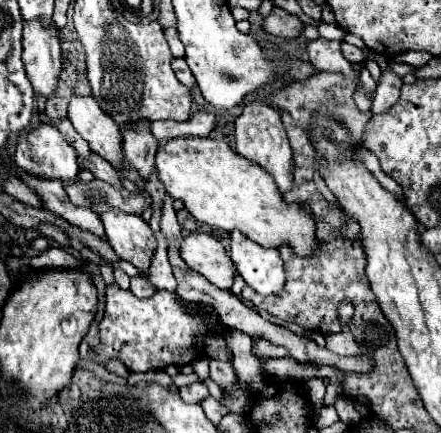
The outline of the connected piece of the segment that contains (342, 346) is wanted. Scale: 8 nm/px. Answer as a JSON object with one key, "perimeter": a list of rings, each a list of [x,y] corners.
{"perimeter":[[[343,327],[343,331],[339,333],[331,333],[325,337],[325,347],[331,351],[331,353],[337,353],[337,355],[357,355],[359,353],[359,345],[355,343],[351,331],[347,331],[347,327]]]}

